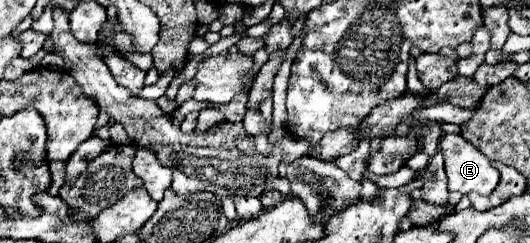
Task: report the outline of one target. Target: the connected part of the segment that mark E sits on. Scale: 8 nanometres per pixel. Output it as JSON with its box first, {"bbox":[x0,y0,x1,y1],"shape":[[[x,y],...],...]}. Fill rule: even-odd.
{"bbox":[439,134,499,196],"shape":[[[443,134],[439,148],[445,160],[449,192],[477,192],[489,196],[495,190],[499,184],[499,172],[491,166],[491,160],[463,136]]]}

